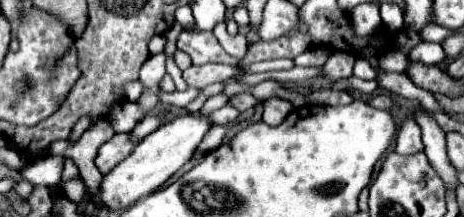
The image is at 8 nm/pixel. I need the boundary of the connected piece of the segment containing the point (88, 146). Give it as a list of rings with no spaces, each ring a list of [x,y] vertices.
[[[109,121],[99,123],[89,127],[75,143],[71,141],[55,141],[51,145],[53,155],[65,155],[69,159],[75,161],[75,165],[79,167],[79,175],[87,185],[87,191],[93,193],[99,183],[101,183],[101,171],[95,165],[95,155],[97,155],[97,147],[101,147],[101,143],[109,141],[115,135],[113,127]]]

